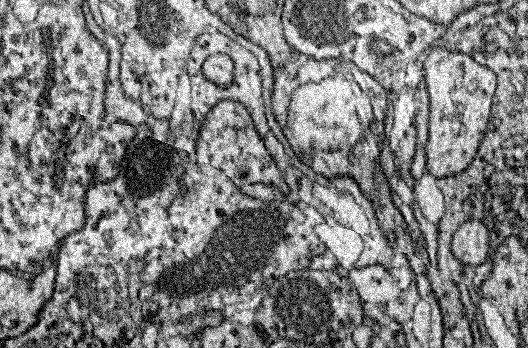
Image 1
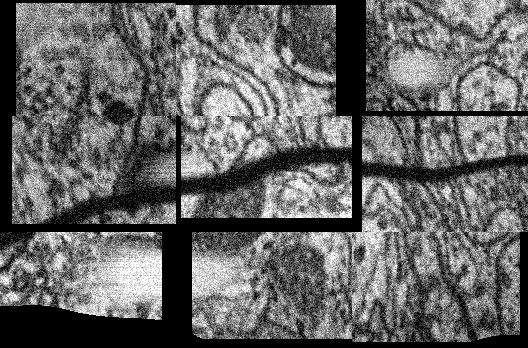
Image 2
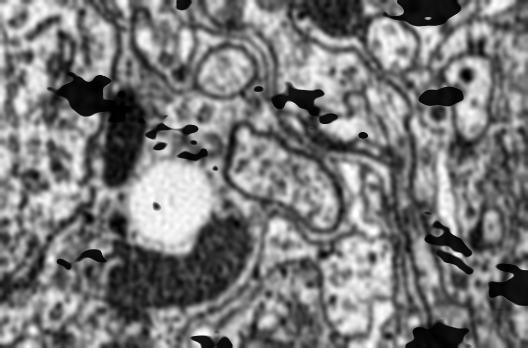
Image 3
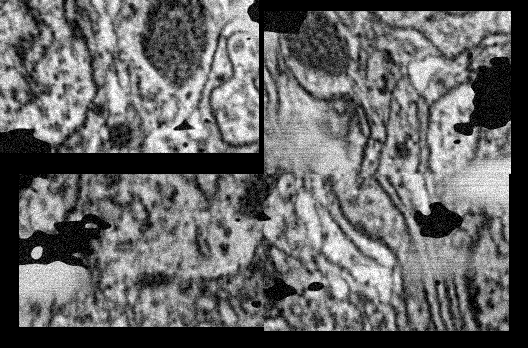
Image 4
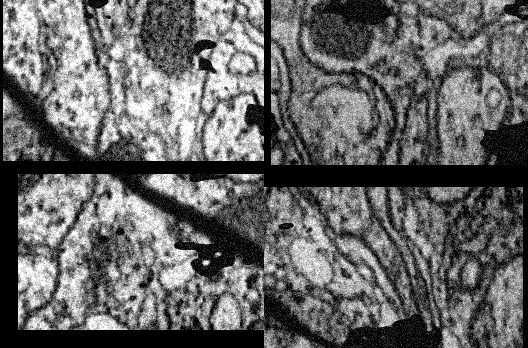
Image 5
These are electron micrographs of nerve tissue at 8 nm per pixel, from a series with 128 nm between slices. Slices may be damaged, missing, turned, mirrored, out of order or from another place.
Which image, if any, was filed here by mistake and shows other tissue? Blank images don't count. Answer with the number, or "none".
none

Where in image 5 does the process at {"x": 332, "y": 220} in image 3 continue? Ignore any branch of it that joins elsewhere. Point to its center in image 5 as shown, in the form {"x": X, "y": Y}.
{"x": 240, "y": 147}

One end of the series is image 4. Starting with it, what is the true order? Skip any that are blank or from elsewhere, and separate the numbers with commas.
4, 5, 1, 2, 3

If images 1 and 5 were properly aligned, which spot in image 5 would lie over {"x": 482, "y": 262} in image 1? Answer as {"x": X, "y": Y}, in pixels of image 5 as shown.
{"x": 481, "y": 298}

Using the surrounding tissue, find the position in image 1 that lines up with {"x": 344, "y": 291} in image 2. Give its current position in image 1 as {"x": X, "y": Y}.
{"x": 347, "y": 313}

